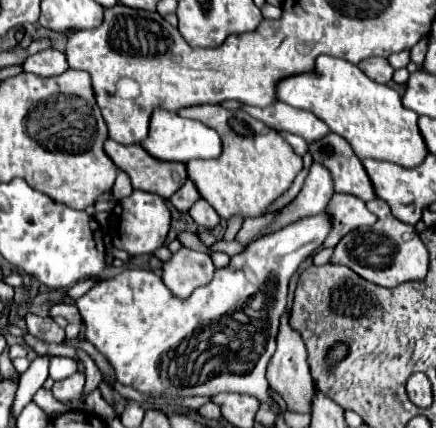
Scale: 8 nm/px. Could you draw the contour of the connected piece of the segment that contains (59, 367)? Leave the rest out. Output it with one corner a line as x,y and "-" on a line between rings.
52,357
50,359
50,377
54,381
60,381
60,379
66,379
70,377
72,373
78,371
78,365
74,359
70,357

